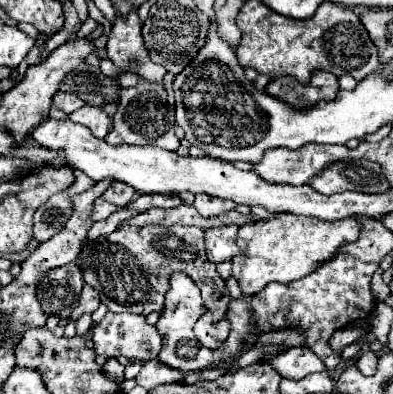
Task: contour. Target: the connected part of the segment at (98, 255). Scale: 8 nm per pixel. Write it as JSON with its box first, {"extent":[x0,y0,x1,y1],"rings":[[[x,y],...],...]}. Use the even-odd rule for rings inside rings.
{"extent":[83,226,231,350],"rings":[[[119,226],[109,236],[97,238],[89,248],[83,246],[83,280],[91,286],[95,286],[101,294],[101,302],[111,312],[131,312],[131,314],[143,314],[159,312],[159,304],[163,304],[163,294],[167,292],[169,278],[175,272],[185,272],[193,278],[197,288],[201,290],[203,302],[207,312],[197,320],[195,324],[195,336],[197,340],[215,350],[219,348],[231,330],[231,322],[227,320],[227,308],[229,308],[229,290],[225,286],[225,280],[217,274],[217,266],[209,262],[205,254],[205,234],[201,228],[185,228],[185,226],[147,226],[147,228],[123,228]],[[165,242],[173,242],[175,248],[167,248]]]}

